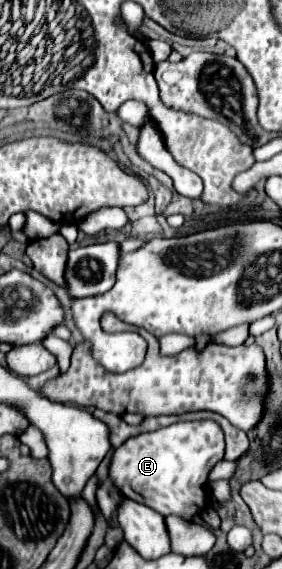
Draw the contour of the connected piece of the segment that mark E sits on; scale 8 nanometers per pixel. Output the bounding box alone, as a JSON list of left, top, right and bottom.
[108,421,224,519]

